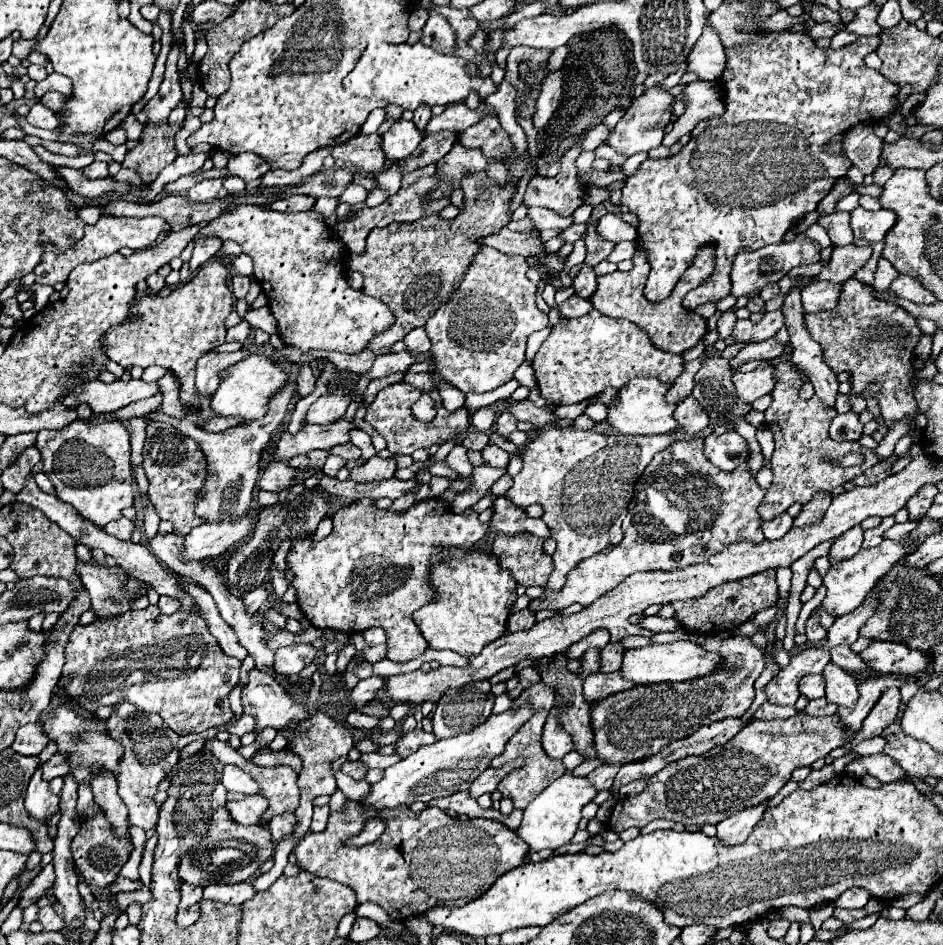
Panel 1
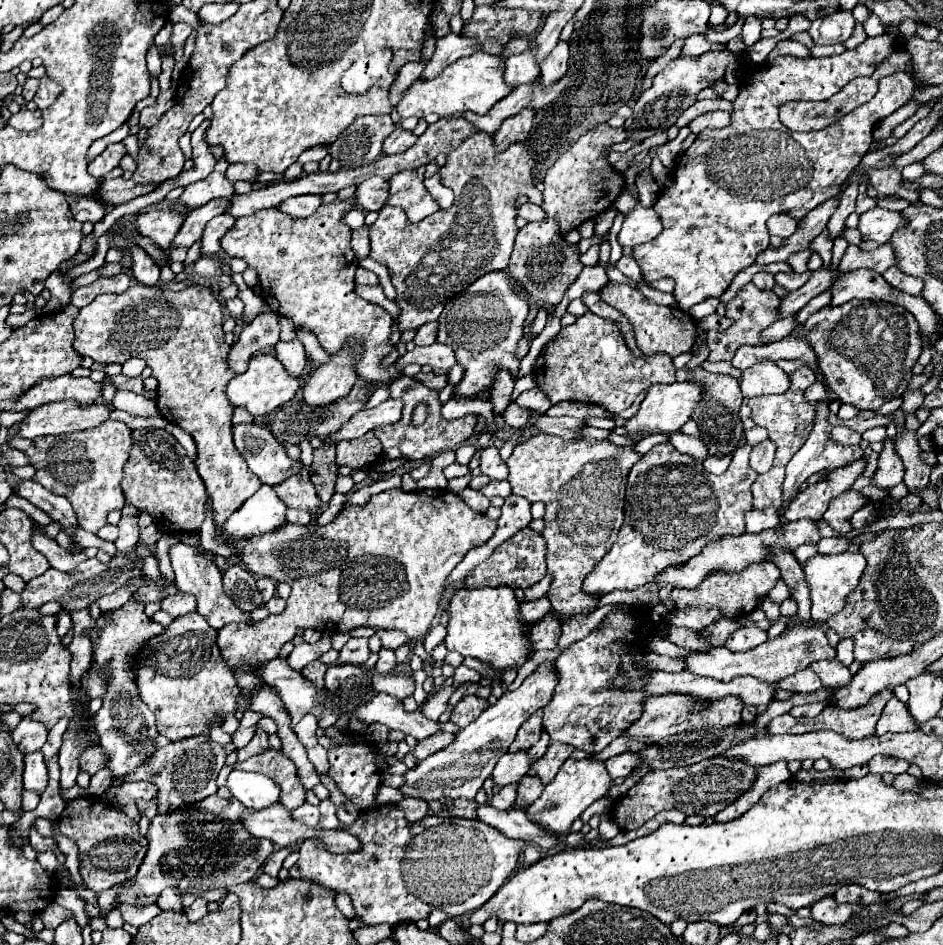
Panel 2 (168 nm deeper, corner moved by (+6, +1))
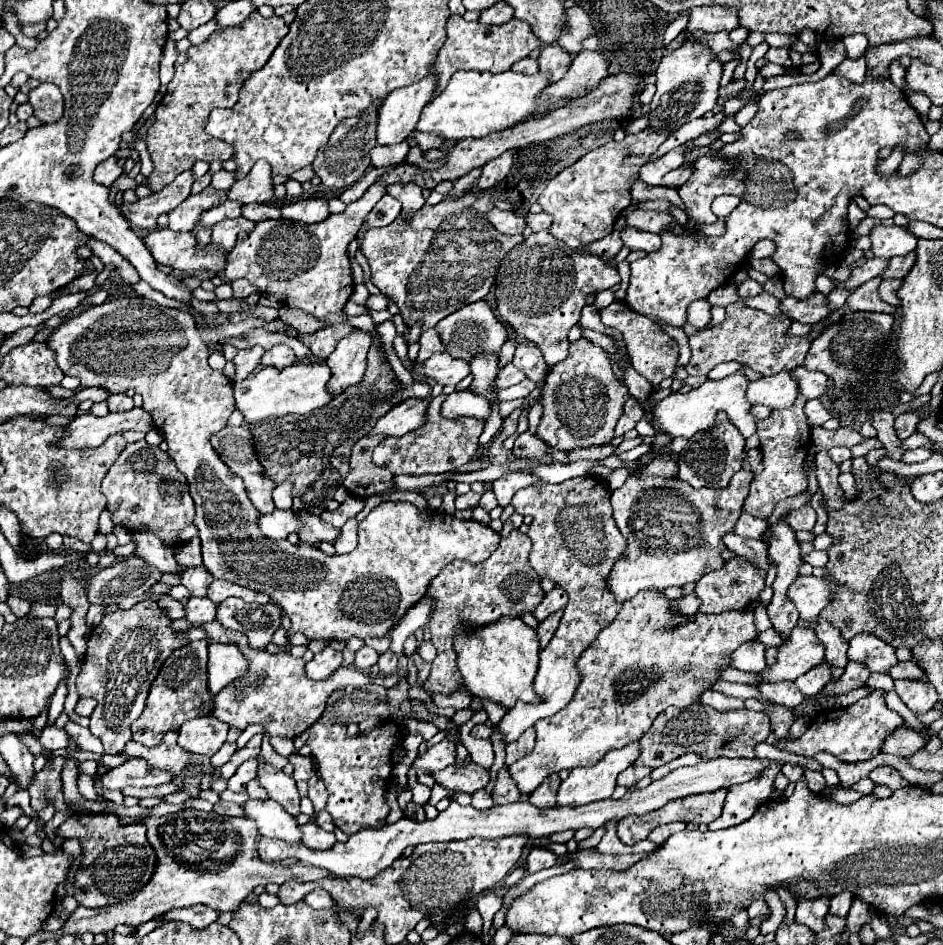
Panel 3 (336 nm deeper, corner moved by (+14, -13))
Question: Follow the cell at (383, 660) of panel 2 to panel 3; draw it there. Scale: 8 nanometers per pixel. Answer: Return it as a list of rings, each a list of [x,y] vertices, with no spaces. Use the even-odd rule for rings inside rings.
[[[387,650],[387,652],[383,652],[383,654],[379,656],[377,666],[379,666],[381,674],[393,674],[395,668],[397,668],[397,662],[399,662],[399,656],[397,656],[393,650]]]

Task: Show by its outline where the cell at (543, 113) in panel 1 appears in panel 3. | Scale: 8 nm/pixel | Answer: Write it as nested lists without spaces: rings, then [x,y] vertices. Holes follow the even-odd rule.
[[[553,44],[553,46],[545,46],[541,50],[539,56],[539,70],[553,74],[553,82],[561,80],[565,76],[565,72],[571,66],[571,54],[565,52],[561,46]]]

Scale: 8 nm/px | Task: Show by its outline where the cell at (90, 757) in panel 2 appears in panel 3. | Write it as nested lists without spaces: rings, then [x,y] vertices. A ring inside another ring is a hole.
[[[143,758],[129,760],[117,768],[111,768],[105,776],[97,776],[105,788],[123,790],[125,786],[159,786],[169,784],[173,780],[173,772],[167,770],[151,770]]]

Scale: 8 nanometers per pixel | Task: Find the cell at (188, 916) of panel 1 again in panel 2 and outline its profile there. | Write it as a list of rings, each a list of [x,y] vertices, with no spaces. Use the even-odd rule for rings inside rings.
[[[197,898],[187,910],[185,910],[185,916],[187,916],[187,920],[191,920],[191,922],[197,922],[197,920],[201,920],[205,914],[207,914],[207,900],[205,898]]]

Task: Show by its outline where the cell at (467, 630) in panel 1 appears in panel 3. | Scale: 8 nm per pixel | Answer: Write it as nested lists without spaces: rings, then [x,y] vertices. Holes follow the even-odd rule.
[[[501,618],[499,624],[485,626],[477,632],[467,632],[461,626],[455,636],[455,650],[459,656],[459,672],[471,696],[497,702],[507,710],[511,710],[517,700],[541,702],[541,696],[533,690],[539,668],[539,638],[521,618]]]

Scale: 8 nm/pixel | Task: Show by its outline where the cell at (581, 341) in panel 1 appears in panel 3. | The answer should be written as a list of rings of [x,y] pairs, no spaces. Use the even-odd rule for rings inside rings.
[[[585,338],[571,342],[569,356],[555,364],[545,378],[541,396],[545,410],[535,436],[563,452],[609,444],[615,436],[615,424],[623,414],[627,398],[627,386],[615,378],[607,354]]]

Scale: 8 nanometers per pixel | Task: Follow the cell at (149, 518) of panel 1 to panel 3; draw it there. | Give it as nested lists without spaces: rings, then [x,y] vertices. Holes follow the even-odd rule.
[[[165,594],[165,596],[161,596],[161,600],[157,602],[159,604],[159,608],[169,616],[169,618],[173,618],[173,620],[179,620],[179,618],[185,618],[183,614],[185,614],[185,606],[181,604],[181,602],[177,602],[177,600],[173,600],[169,594]]]

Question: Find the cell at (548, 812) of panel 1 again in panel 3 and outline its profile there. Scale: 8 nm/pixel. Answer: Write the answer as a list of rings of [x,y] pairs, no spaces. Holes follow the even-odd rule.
[[[631,742],[623,748],[615,748],[615,750],[609,750],[607,756],[591,766],[591,768],[573,768],[571,774],[567,776],[567,780],[561,782],[559,786],[559,792],[557,792],[557,804],[559,806],[581,806],[581,804],[591,804],[591,802],[597,802],[597,800],[605,800],[613,794],[615,786],[617,786],[617,776],[629,768],[641,754],[641,746],[639,742]]]

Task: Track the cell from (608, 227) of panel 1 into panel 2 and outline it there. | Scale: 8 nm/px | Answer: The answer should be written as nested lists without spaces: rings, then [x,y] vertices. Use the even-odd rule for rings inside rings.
[[[637,204],[637,210],[629,212],[625,216],[623,228],[617,234],[617,242],[621,246],[637,246],[653,240],[661,232],[659,216],[653,212],[653,208],[643,208]]]

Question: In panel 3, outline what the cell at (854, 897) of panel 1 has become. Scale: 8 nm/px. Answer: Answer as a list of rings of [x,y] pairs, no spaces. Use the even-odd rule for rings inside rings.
[[[847,890],[839,892],[839,894],[831,896],[831,908],[829,908],[829,912],[835,914],[835,916],[847,916],[851,902],[853,902],[853,894],[851,892],[847,892]]]

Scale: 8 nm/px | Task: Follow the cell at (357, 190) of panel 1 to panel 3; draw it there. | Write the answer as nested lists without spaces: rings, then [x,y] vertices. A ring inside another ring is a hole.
[[[385,194],[385,196],[377,202],[377,206],[369,212],[369,216],[367,216],[367,226],[369,226],[369,228],[387,226],[387,224],[391,224],[399,214],[401,214],[401,202],[395,200],[393,196]]]

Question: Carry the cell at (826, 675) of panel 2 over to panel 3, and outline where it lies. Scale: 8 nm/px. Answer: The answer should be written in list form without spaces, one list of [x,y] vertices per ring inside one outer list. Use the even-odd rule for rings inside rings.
[[[821,662],[813,670],[809,670],[807,674],[803,674],[801,678],[797,678],[795,684],[805,694],[805,698],[813,698],[813,696],[817,696],[825,688],[825,684],[829,680],[831,680],[831,664]]]

